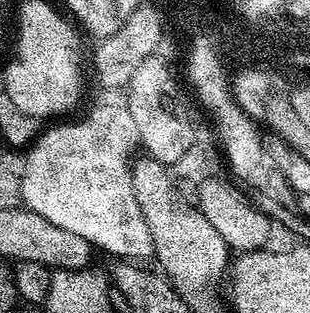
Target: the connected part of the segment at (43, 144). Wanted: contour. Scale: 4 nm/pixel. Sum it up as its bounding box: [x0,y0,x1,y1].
[20,104,153,259]

